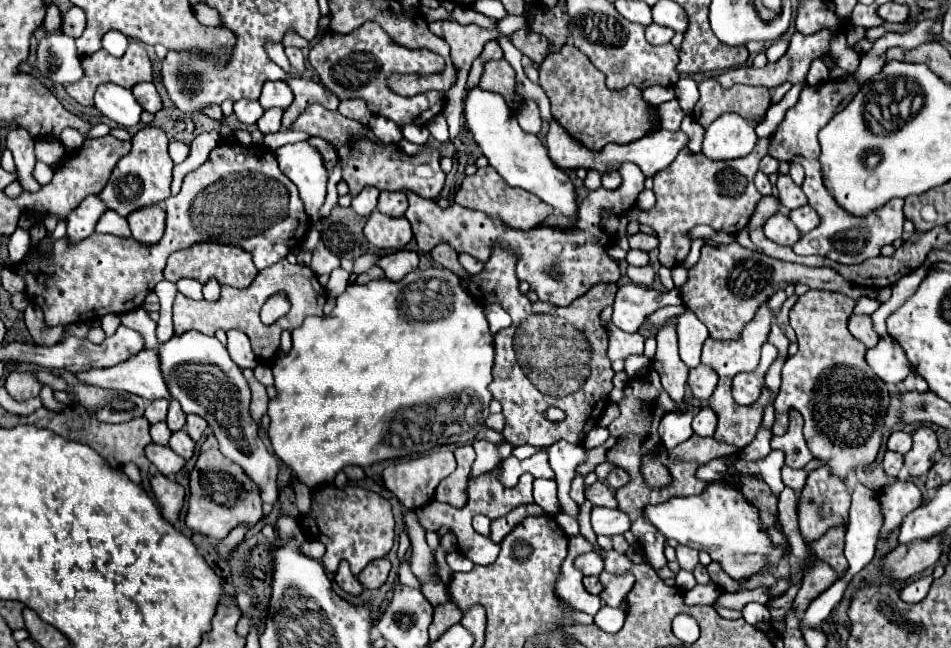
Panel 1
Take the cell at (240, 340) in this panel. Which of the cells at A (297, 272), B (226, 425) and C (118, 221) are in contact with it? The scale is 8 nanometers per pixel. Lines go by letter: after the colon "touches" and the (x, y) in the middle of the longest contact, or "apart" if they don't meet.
A: touches (247, 338)
B: touches (232, 358)
C: apart

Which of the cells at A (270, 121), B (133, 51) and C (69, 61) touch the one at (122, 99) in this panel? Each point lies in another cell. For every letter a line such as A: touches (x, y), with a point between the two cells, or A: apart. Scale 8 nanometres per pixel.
A: apart
B: touches (106, 82)
C: apart

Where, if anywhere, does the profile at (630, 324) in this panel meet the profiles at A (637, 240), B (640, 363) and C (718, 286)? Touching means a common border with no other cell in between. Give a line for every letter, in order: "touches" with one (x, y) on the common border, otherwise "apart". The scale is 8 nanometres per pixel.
A: apart
B: apart
C: touches (681, 296)

